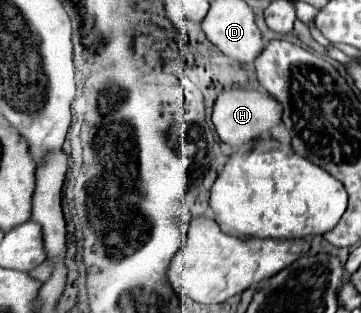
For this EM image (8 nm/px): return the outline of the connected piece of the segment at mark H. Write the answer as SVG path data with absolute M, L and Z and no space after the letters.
M230 90L216 98L212 122L216 126L220 140L230 144L232 148L238 148L246 142L258 140L260 134L270 132L274 126L278 126L282 122L282 106L272 96L256 90Z

